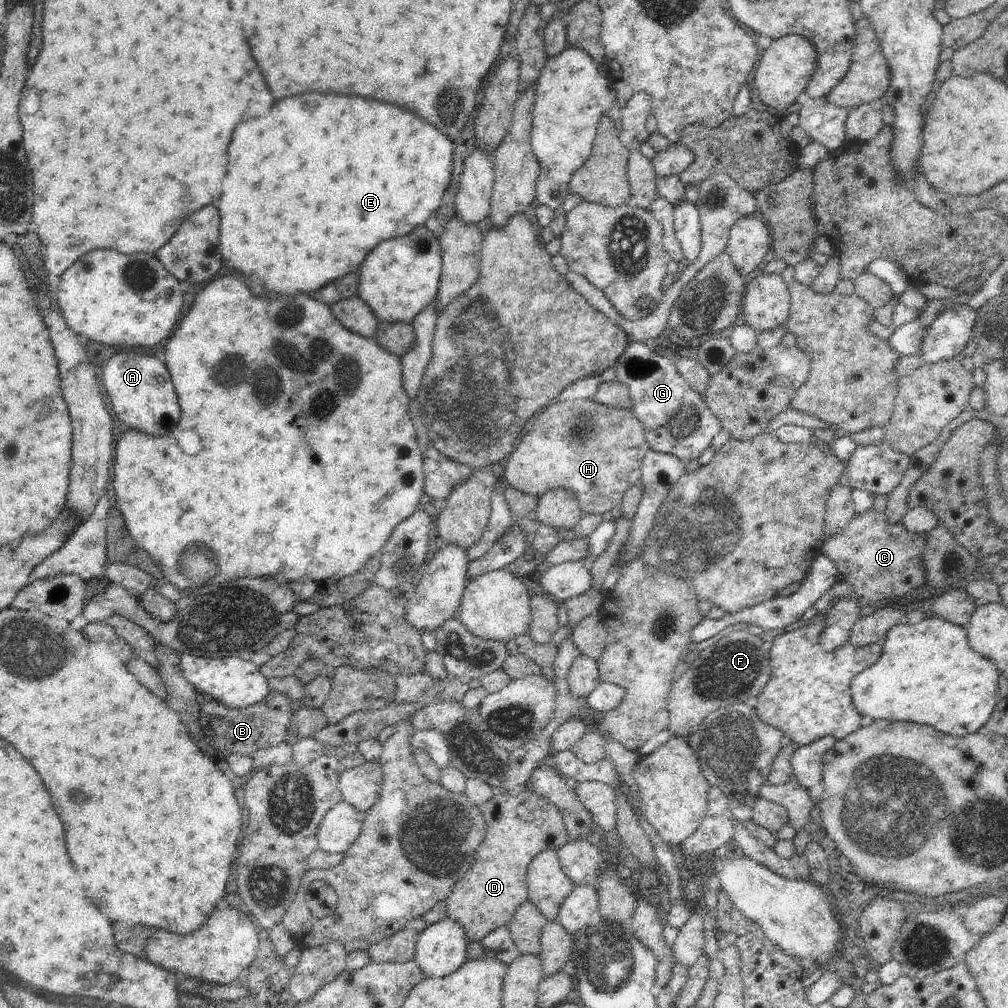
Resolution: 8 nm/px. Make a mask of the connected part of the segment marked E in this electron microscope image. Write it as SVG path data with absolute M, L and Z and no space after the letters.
M304 94L304 96L292 96L292 98L284 98L282 102L276 102L274 108L270 110L270 114L266 118L258 118L258 120L250 120L250 122L240 122L238 128L234 130L234 138L230 142L230 148L228 148L228 170L226 170L226 178L224 178L224 188L222 188L222 198L218 202L218 212L220 212L220 226L219 226L219 249L221 255L223 256L223 265L226 268L234 268L236 272L241 275L244 274L243 280L246 280L245 284L250 284L250 290L254 296L276 296L278 294L286 294L286 296L296 296L296 294L302 294L306 292L307 295L311 295L313 292L340 280L347 274L359 272L360 267L364 260L366 260L367 254L372 252L372 248L376 248L382 240L390 240L394 236L403 237L409 235L416 227L421 227L424 225L426 220L437 212L440 208L440 200L448 188L448 183L450 182L450 176L454 171L454 166L452 162L452 154L454 154L455 143L450 140L445 134L442 134L438 130L438 127L430 126L428 122L420 120L418 116L414 116L412 112L404 112L396 106L386 106L386 104L380 104L376 100L364 100L364 98L342 98L342 96L326 96L326 94Z

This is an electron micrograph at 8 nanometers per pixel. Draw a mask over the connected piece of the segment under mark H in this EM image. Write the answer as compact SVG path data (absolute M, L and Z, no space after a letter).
M587 399L555 400L542 412L532 425L527 427L514 452L511 452L504 465L501 482L523 493L542 496L554 489L571 490L578 499L581 514L602 515L610 512L623 501L624 493L639 480L641 466L649 451L645 439L645 428L632 408L619 409Z

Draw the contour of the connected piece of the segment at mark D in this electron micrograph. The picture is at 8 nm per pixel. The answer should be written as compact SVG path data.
M530 789L499 791L486 806L487 833L477 859L445 899L448 917L464 927L470 943L480 943L489 932L509 924L515 910L528 900L526 875L532 859L546 849L557 851L569 841L562 813Z

